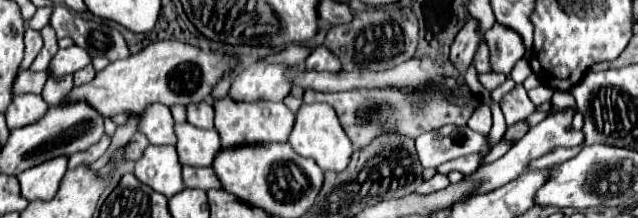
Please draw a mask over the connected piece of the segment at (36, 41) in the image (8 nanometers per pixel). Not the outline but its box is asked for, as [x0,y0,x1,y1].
[22,28,44,70]

